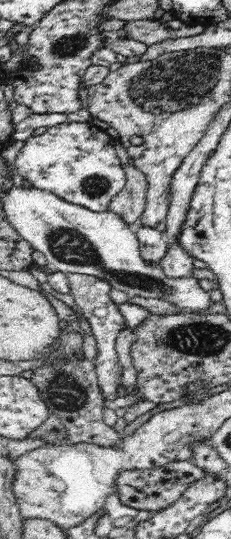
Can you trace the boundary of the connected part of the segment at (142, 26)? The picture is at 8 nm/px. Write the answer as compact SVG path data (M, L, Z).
M154 19L127 21L123 29L127 31L129 38L151 46L151 44L157 44L157 42L163 42L169 38L195 36L202 33L206 27L183 24L180 29L171 29L171 27L165 27L160 21Z

